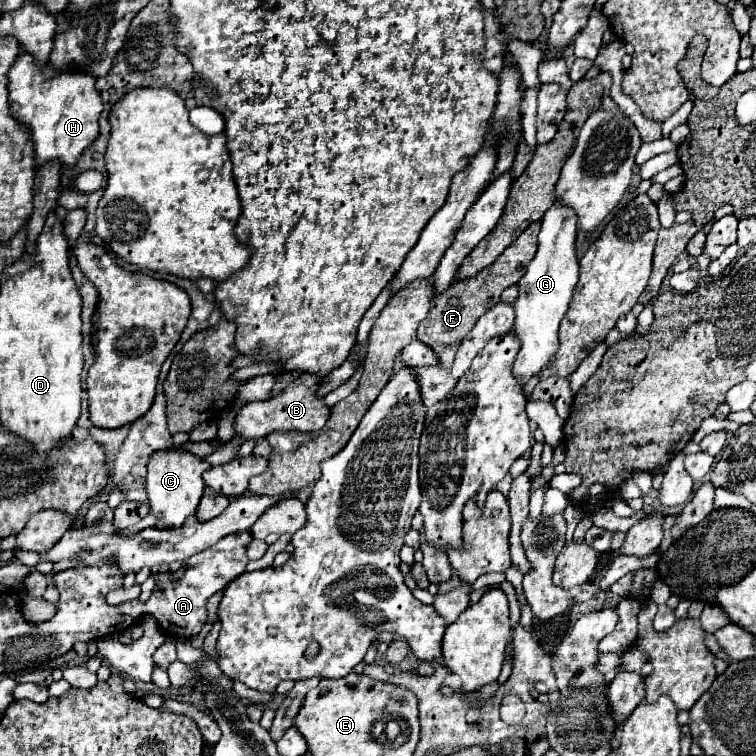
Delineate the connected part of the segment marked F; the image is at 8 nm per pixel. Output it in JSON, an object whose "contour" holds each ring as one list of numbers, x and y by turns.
{"contour":[[533,222,527,230,521,232,521,236,491,266,483,268,473,278,453,282,447,292,443,292,441,296,437,294,433,298,433,308,431,308,429,316,419,324,417,340,435,350,435,354,439,356,439,362,445,370,449,370,453,366,455,354,457,354,463,338,473,330,475,322,499,302,499,296,503,294,505,288,519,282,519,278,525,274,527,264,533,260,533,256,537,252,539,230,541,230,541,222]]}

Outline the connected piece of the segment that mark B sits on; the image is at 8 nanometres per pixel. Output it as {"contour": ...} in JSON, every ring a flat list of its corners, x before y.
{"contour":[[301,374,295,382,291,382,279,396,271,400,261,400,261,402,249,402,245,404,233,424,233,438,239,438,239,444,245,442,259,442,265,440,271,432,281,430,281,432,301,432,309,434,315,430,321,430,323,424,327,422,329,408,323,404,323,400,315,398,315,392,319,388,319,378,313,378,311,374]]}

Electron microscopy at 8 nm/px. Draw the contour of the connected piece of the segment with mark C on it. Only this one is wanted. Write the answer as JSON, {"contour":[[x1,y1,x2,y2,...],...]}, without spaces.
{"contour":[[159,450,151,456,151,462,147,464,147,496,149,496,149,514,157,518,157,528,179,528,183,522,195,514,197,504,203,496,205,484,201,474,209,468,207,462,201,458,195,458,189,452,181,450]]}

